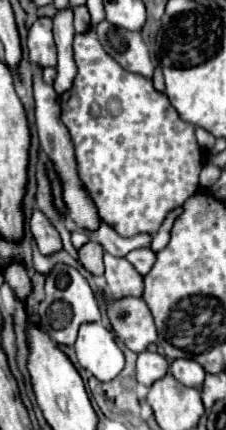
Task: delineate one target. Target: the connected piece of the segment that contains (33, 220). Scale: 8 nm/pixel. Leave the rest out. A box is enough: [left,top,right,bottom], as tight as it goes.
[29,208,61,254]

